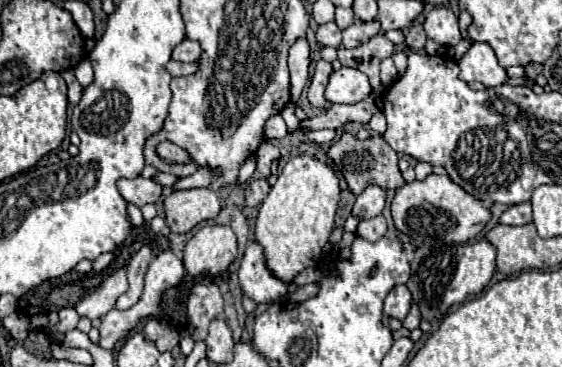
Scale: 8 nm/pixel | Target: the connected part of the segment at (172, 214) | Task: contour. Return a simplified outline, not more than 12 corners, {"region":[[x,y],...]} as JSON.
{"region":[[212,189],[172,191],[164,217],[172,233],[188,233],[218,217]]}

